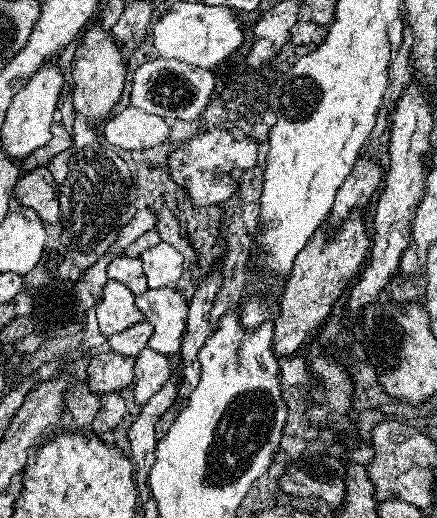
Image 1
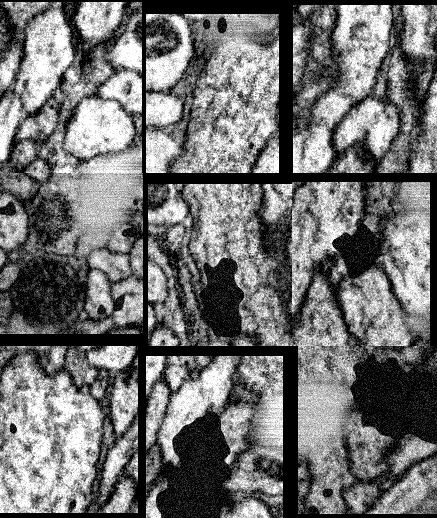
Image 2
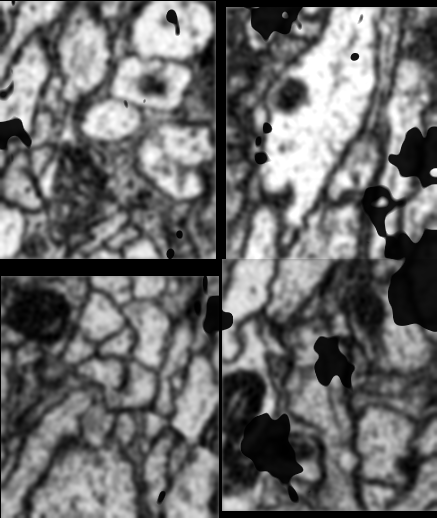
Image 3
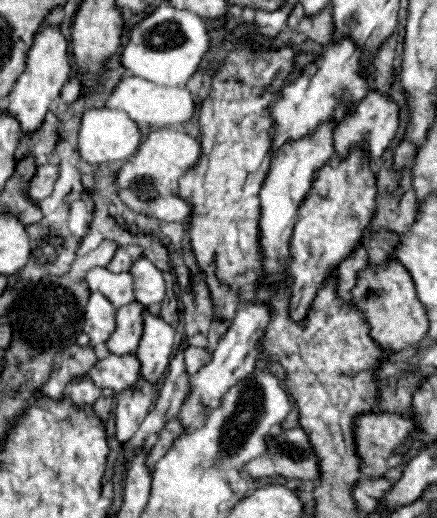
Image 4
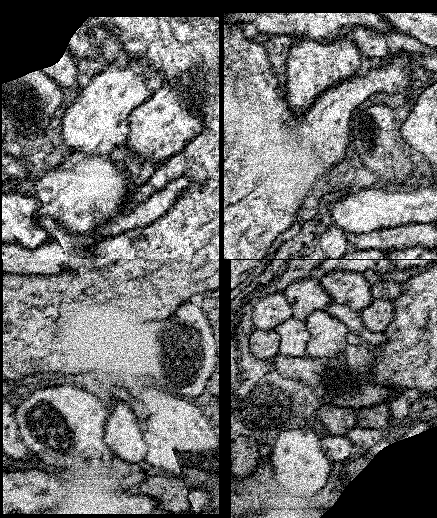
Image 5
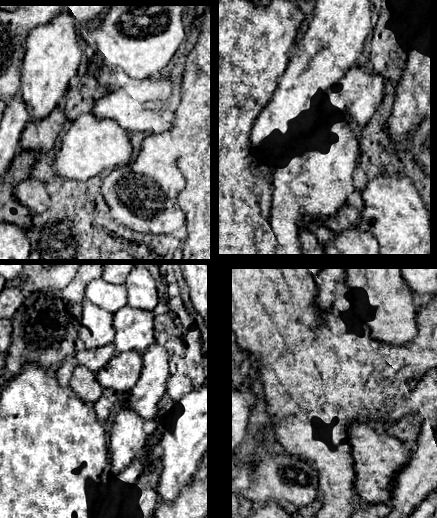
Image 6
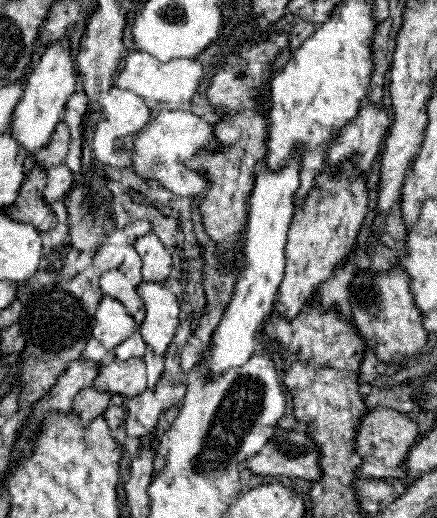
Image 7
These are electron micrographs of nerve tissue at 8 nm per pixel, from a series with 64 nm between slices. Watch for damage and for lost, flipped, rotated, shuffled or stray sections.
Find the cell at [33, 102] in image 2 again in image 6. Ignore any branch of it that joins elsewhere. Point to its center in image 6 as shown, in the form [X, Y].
[52, 58]

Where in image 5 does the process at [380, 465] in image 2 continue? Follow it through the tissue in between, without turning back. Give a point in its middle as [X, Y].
[313, 66]

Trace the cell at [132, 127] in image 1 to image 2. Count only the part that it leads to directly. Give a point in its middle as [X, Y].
[99, 127]

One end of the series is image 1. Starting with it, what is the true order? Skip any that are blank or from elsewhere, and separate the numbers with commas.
1, 3, 7, 4, 2, 6, 5

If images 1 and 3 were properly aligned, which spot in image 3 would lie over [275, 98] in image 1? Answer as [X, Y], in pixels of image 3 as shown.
[269, 96]

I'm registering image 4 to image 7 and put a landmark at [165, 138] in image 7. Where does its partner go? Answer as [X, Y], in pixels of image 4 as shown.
[162, 162]

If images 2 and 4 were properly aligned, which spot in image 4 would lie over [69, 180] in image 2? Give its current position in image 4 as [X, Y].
[66, 202]

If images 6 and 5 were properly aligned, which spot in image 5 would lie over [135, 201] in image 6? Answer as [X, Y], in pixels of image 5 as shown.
[186, 352]

